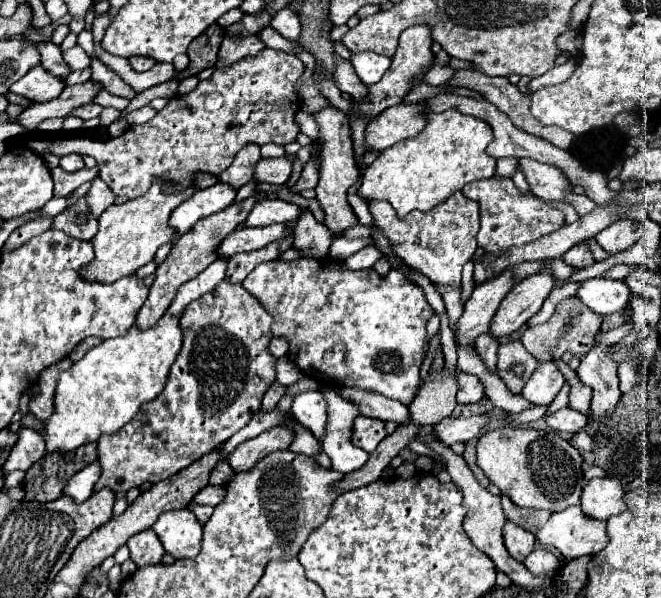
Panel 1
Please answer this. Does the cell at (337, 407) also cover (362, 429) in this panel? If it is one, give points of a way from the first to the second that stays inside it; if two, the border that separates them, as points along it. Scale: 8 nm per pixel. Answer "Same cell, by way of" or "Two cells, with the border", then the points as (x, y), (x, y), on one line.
Two cells, with the border (360, 415), (353, 422), (351, 442), (352, 445), (364, 449), (364, 451), (370, 454)

